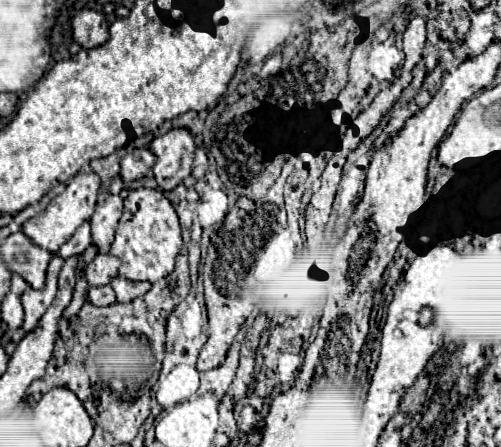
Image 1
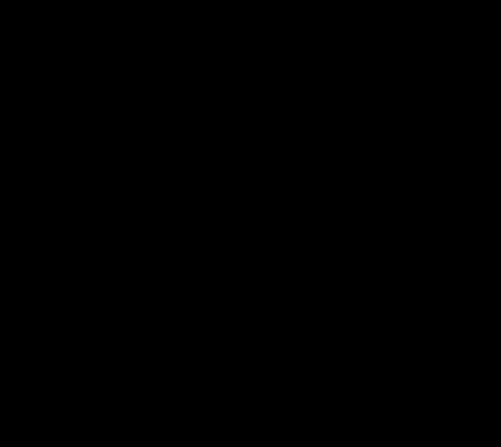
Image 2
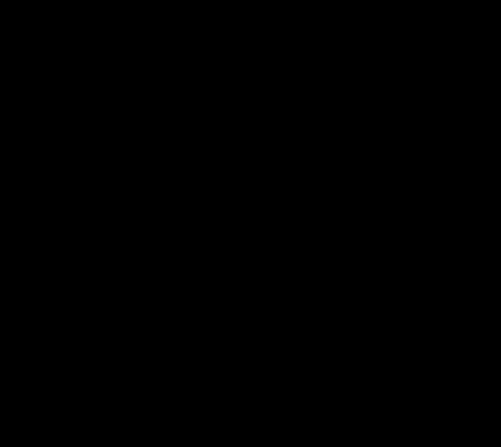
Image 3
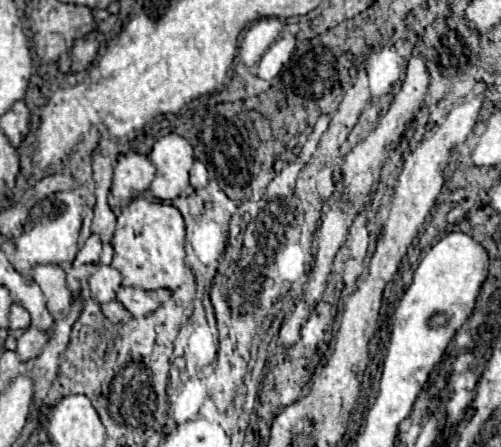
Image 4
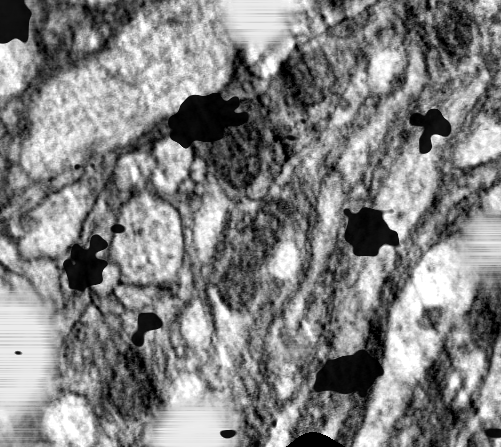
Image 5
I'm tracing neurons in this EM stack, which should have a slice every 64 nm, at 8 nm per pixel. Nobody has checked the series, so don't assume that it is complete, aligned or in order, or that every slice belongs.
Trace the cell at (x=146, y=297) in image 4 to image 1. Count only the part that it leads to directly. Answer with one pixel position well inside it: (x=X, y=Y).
(x=126, y=291)

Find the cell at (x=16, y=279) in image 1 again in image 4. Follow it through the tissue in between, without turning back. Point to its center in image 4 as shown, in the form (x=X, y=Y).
(x=20, y=318)

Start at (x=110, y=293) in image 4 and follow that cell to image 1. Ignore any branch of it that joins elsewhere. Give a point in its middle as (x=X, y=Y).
(x=100, y=272)

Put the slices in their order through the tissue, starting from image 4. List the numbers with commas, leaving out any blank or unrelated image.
4, 5, 1

